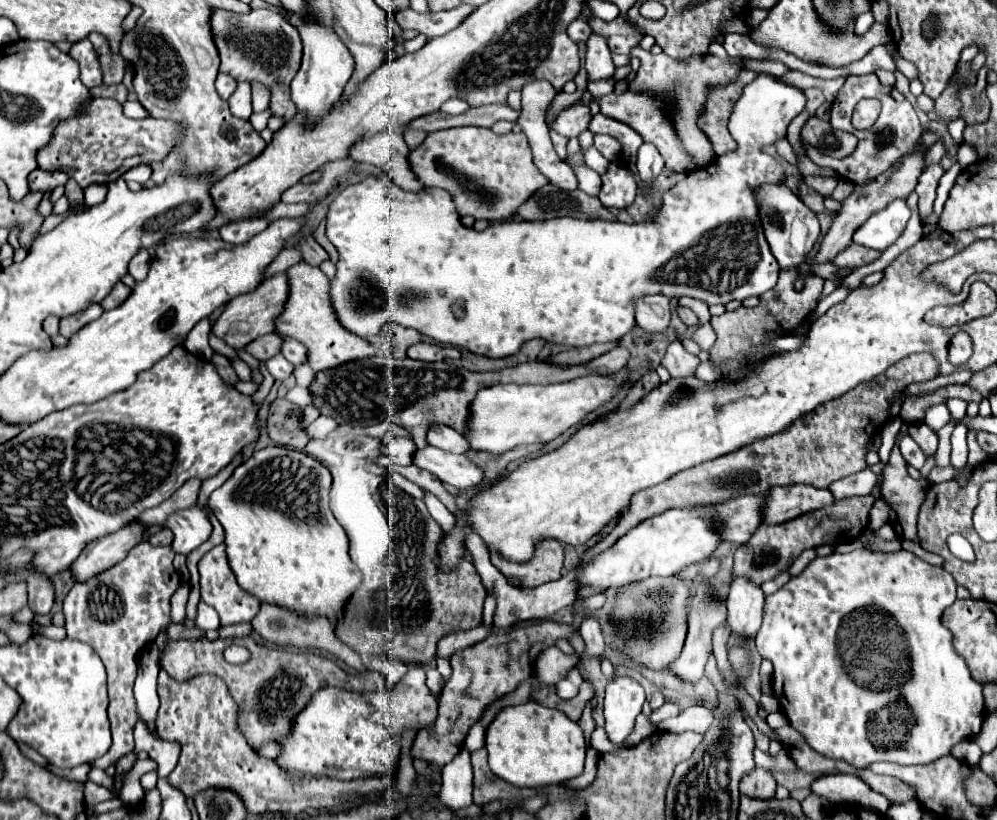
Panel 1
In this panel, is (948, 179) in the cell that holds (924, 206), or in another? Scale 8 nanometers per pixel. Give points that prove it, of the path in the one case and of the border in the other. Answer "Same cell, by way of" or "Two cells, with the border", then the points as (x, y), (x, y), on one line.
Two cells, with the border (933, 212), (933, 204), (936, 200), (936, 190), (939, 181), (941, 177), (944, 175), (945, 171)

